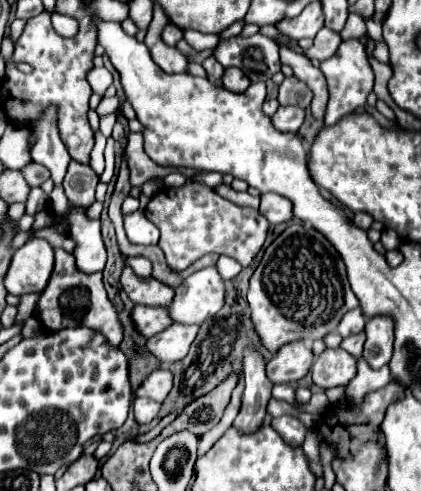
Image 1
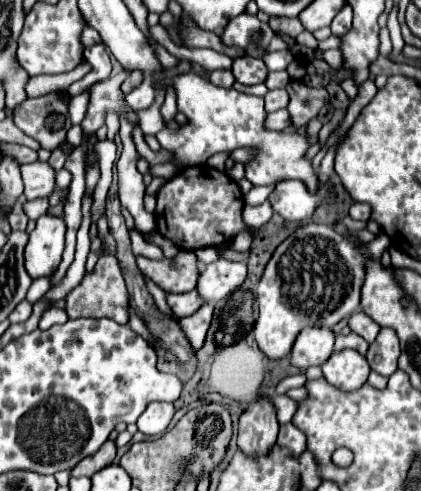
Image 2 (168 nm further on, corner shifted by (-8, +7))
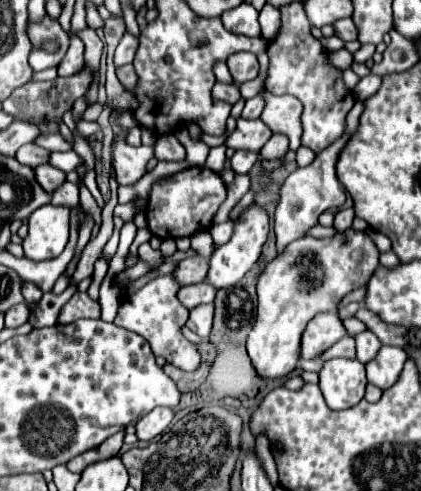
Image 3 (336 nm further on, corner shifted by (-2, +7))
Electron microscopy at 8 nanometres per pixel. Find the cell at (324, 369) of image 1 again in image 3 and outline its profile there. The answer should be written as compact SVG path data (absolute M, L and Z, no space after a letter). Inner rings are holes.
M332 358L322 364L320 390L332 410L344 410L364 398L366 370L358 360Z

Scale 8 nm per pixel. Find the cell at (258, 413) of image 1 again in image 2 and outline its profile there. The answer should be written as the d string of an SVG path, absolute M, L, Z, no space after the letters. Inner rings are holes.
M262 398L248 406L240 416L238 446L250 458L268 456L276 444L278 420L276 410L268 398Z

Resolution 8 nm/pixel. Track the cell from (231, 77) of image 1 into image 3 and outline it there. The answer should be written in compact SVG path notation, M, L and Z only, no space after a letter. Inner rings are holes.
M236 52L226 60L226 64L236 84L252 80L258 74L258 58L252 52Z

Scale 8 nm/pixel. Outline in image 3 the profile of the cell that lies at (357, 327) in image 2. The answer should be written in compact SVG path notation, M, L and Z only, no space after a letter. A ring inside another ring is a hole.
M364 330L360 334L356 334L356 358L366 364L368 360L372 360L376 356L376 352L380 350L380 340L376 338L374 332Z

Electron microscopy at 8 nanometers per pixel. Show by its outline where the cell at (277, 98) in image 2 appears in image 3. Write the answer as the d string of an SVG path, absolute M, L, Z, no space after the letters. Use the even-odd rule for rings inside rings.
M254 96L254 98L246 100L246 106L242 110L242 116L244 118L260 118L262 110L264 110L264 98L262 96Z

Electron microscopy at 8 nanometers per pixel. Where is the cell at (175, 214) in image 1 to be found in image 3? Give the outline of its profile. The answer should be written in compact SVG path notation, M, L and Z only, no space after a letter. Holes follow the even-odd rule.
M186 168L176 172L168 178L160 178L154 182L148 198L148 228L160 240L176 240L176 238L190 238L202 230L212 226L212 220L226 200L226 184L222 182L220 174L208 168Z

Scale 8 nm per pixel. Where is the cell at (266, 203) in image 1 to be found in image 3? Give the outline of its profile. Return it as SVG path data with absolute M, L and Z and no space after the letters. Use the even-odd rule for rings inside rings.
M338 138L334 144L324 148L312 164L292 172L280 186L280 200L278 200L278 206L274 212L274 230L276 230L276 240L278 240L278 252L282 252L282 248L286 244L290 244L292 240L302 238L304 232L318 222L318 216L322 212L326 212L330 208L340 208L346 202L344 188L338 182L336 170L334 170L336 158L346 142L348 142L348 138Z

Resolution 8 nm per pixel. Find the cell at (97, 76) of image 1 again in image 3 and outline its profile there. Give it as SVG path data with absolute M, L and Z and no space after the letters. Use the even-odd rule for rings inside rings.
M170 132L170 134L158 136L154 144L154 158L160 162L182 162L186 158L186 152L178 142L178 138Z

